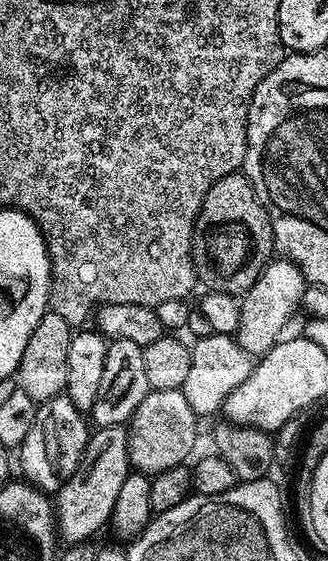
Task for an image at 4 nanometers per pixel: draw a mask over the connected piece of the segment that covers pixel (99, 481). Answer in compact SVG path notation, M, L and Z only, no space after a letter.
M122 425L96 428L88 436L87 450L83 452L83 462L67 482L59 489L53 501L53 512L57 533L60 538L64 537L67 545L87 543L92 540L91 536L98 531L102 525L106 526L111 520L111 513L117 503L117 495L121 495L121 487L125 487L125 479L131 469L131 460L127 457L127 430Z

